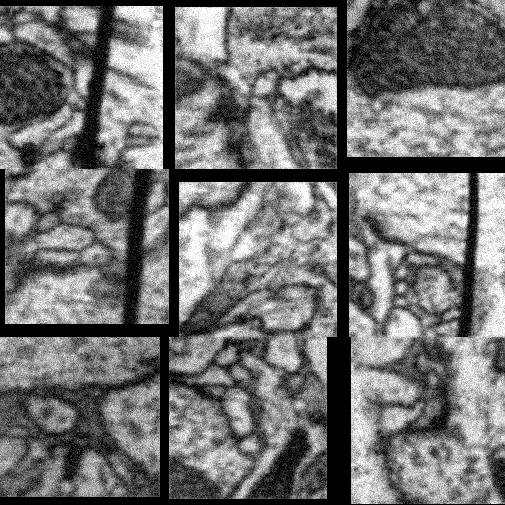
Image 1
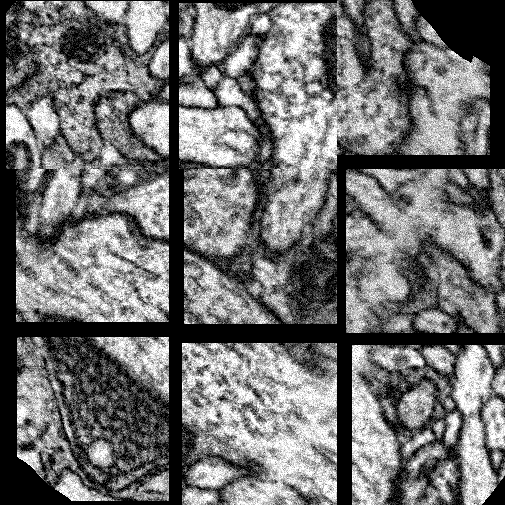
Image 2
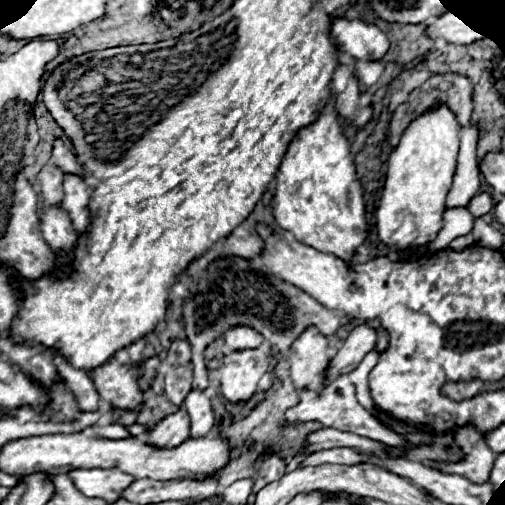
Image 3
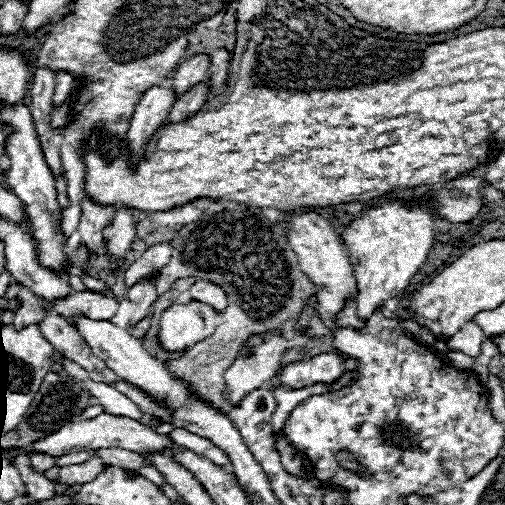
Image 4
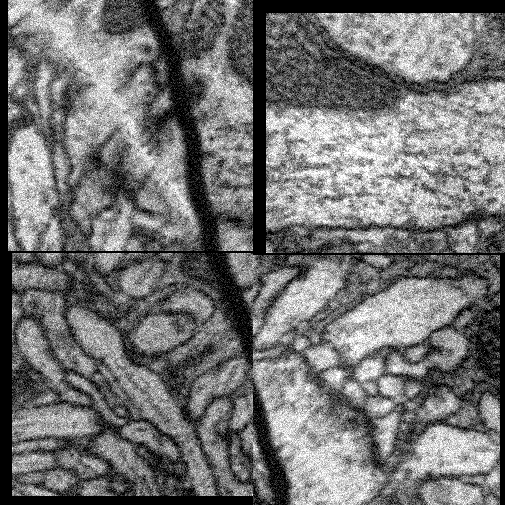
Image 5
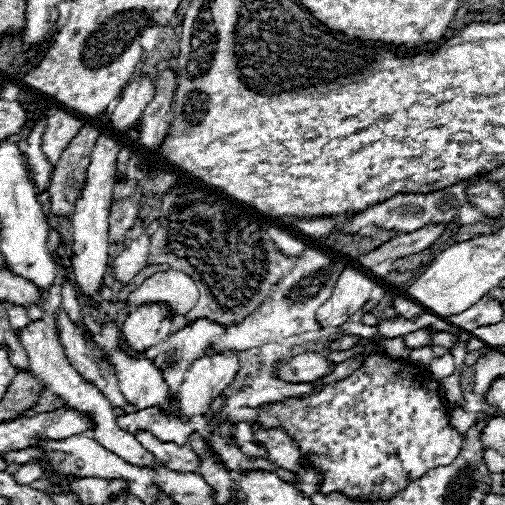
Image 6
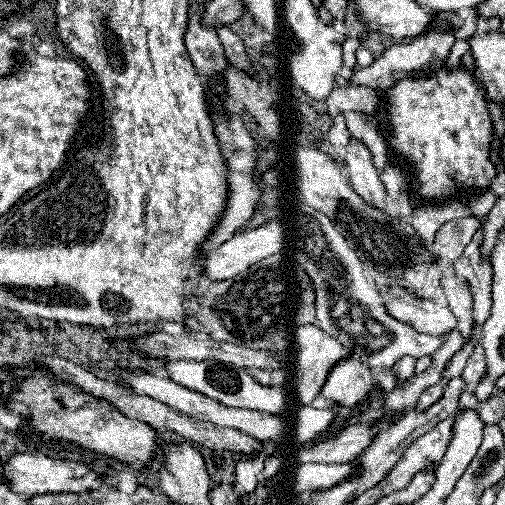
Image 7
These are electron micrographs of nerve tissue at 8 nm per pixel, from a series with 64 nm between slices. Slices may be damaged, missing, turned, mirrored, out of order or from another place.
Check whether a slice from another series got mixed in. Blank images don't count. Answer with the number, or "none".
none

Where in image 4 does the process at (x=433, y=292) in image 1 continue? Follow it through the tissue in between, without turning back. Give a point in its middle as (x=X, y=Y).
(x=94, y=219)

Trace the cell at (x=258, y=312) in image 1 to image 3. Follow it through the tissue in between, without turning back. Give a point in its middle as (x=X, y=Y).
(x=455, y=92)

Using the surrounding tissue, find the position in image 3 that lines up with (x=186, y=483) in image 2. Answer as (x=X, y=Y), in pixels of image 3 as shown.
(x=66, y=164)

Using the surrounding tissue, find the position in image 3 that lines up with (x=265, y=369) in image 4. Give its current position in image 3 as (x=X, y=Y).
(x=325, y=368)

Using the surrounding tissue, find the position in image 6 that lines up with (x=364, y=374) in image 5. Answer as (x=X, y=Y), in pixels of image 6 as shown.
(x=425, y=336)

